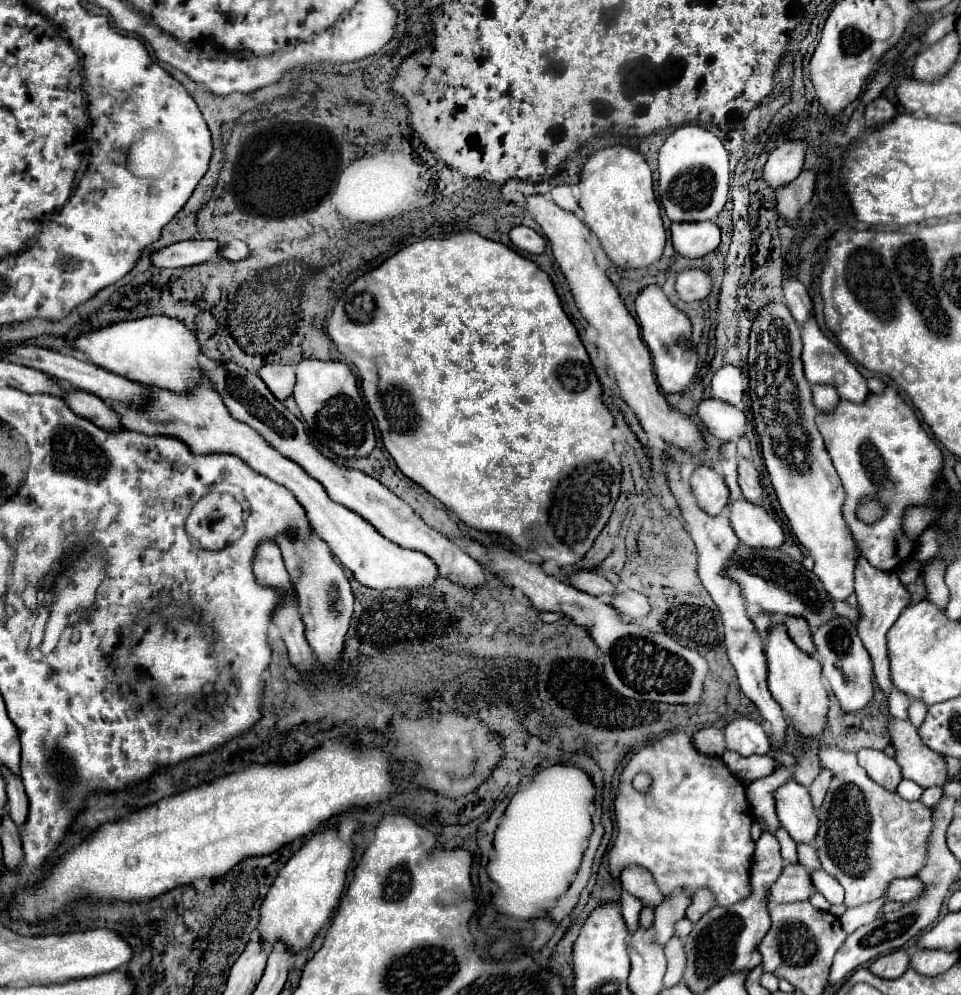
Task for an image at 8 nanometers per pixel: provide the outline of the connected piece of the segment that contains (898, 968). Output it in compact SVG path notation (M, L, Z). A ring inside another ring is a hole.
M896 950L886 956L880 956L872 962L870 970L880 978L900 978L910 968L910 954L906 950Z

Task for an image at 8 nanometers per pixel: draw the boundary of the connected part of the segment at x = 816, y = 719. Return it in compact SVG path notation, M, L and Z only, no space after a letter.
M774 622L764 638L764 654L768 662L768 688L774 700L782 706L784 714L790 718L794 732L800 738L810 738L822 734L820 730L826 726L826 712L830 706L828 688L822 678L820 662L802 652L788 636L784 622Z

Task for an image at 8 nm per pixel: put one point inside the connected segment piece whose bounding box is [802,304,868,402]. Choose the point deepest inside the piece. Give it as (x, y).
(824, 362)

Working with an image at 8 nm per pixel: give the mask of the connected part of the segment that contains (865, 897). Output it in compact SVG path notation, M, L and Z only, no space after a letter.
M820 746L822 770L832 772L830 788L820 808L820 828L814 840L820 864L846 890L846 906L872 902L888 890L894 878L914 876L926 866L928 838L934 830L932 810L922 802L902 800L870 780L858 764L854 752L838 746Z

